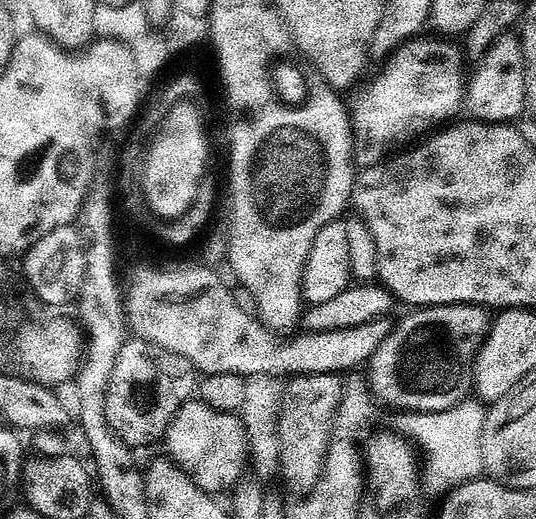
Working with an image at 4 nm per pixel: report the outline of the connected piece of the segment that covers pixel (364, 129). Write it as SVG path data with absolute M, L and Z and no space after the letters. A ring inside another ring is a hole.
M416 38L403 45L402 48L392 52L383 73L376 78L368 90L367 96L363 96L353 104L353 136L357 141L357 164L360 169L371 168L375 164L381 164L388 159L390 150L394 144L402 142L406 136L411 136L422 124L430 120L447 120L458 108L465 104L465 72L463 76L463 64L465 56L462 51L454 48L454 43L439 40L423 40Z

